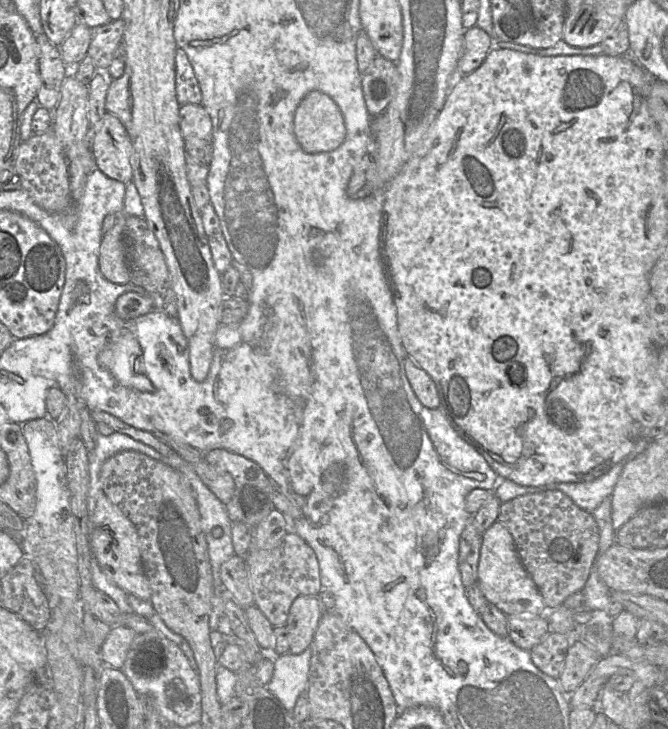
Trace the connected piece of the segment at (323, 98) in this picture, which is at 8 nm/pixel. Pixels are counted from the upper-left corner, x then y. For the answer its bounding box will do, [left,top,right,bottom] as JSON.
[293,90,346,154]

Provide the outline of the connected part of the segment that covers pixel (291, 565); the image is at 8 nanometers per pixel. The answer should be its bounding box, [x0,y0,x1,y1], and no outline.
[245,531,322,628]

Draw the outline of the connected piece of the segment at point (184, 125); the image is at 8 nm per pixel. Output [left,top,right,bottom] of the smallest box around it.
[179,104,212,144]

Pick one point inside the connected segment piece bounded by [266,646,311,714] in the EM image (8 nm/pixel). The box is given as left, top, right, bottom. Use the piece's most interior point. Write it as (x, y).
(291, 672)

